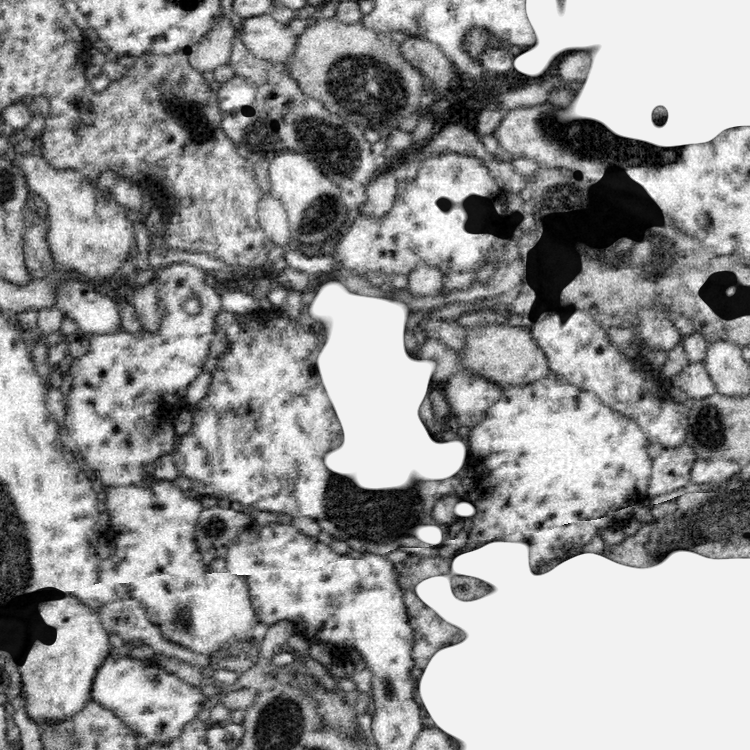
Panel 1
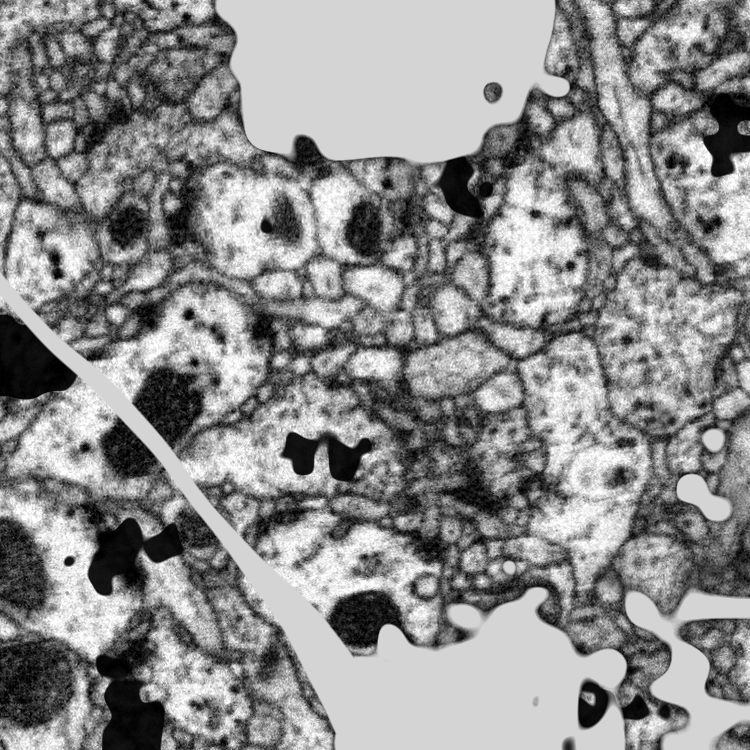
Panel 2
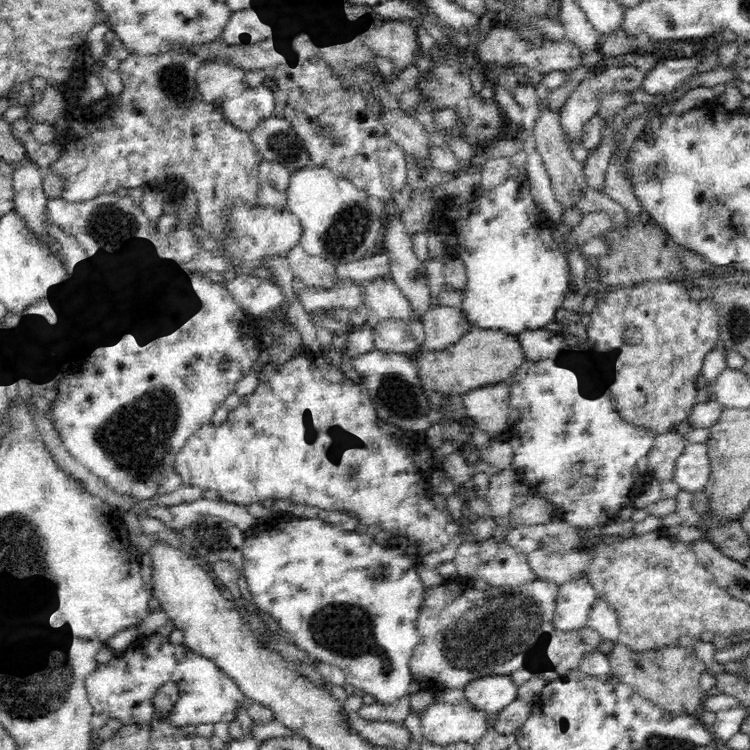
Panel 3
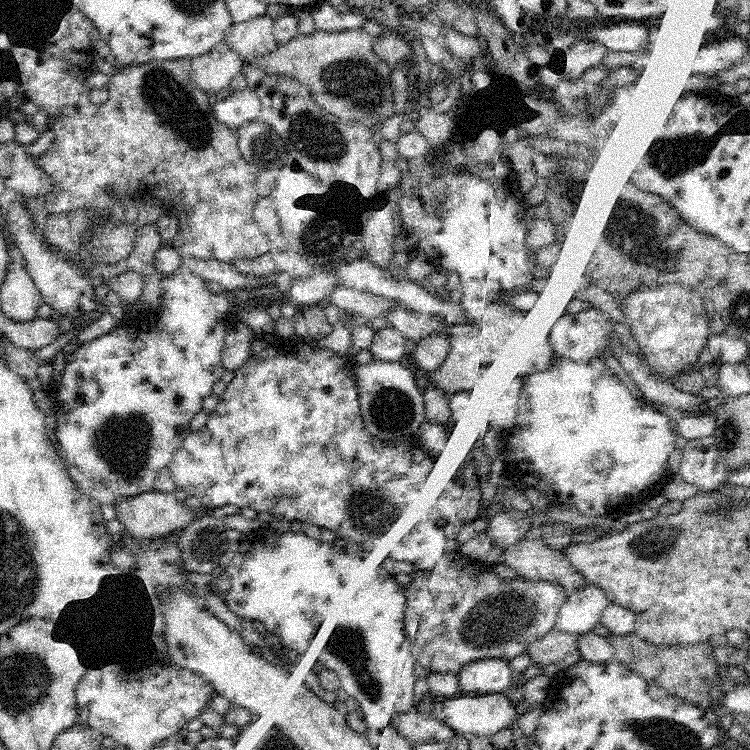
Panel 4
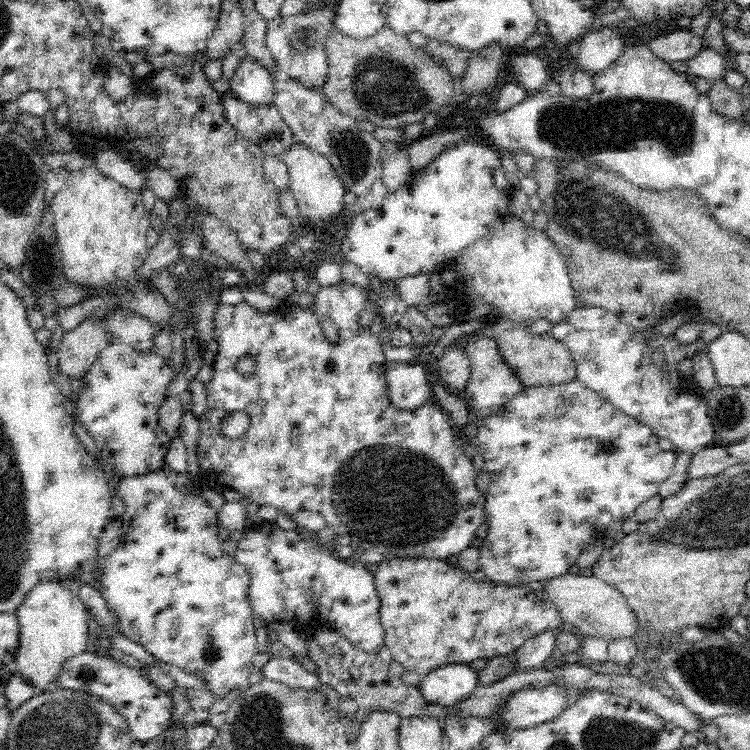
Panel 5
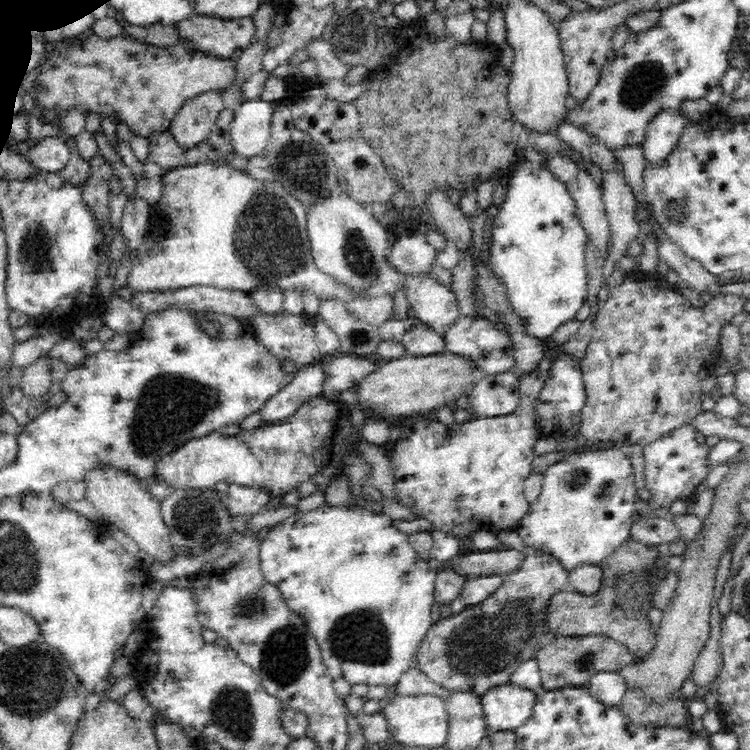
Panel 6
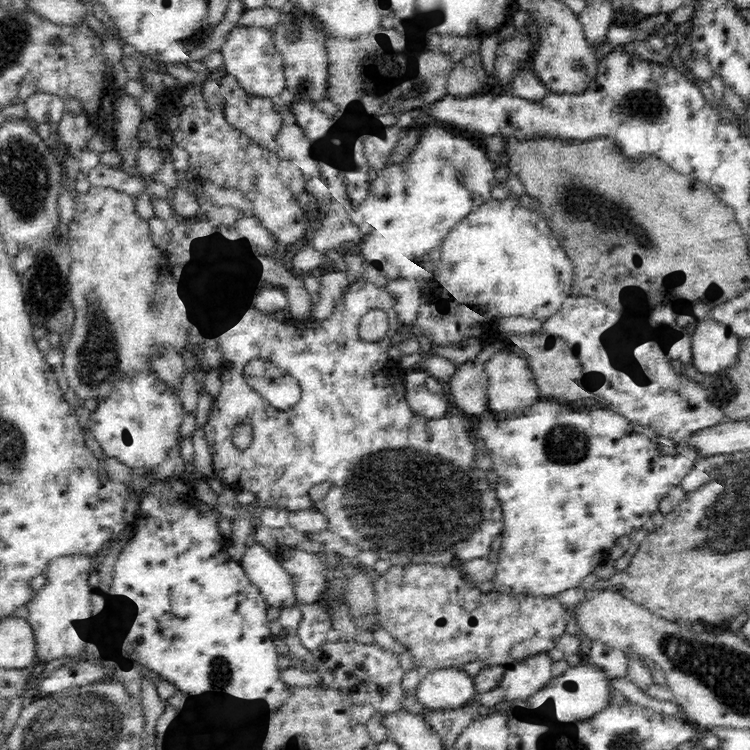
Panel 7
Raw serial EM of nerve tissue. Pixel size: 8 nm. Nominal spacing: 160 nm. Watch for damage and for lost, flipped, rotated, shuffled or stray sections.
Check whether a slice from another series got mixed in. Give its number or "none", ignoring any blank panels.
none

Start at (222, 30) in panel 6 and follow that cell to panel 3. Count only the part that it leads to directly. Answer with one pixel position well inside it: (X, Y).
(247, 27)

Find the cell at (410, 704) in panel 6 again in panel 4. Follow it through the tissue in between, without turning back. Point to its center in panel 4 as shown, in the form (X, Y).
(470, 715)

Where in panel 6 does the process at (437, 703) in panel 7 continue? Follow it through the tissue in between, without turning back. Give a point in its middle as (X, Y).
(507, 708)

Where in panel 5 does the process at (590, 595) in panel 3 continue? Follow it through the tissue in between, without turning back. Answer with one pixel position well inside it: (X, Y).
(530, 658)

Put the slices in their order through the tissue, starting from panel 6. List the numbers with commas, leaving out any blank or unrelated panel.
6, 2, 3, 4, 1, 5, 7

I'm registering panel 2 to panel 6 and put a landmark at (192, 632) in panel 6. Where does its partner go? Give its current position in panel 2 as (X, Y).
(184, 638)

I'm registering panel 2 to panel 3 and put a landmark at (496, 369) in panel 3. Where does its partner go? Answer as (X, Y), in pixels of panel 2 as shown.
(505, 362)

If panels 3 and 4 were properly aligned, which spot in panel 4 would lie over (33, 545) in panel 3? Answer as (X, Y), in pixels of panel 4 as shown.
(20, 552)

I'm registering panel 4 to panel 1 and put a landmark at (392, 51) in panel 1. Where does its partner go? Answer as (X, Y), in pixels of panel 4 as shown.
(388, 53)

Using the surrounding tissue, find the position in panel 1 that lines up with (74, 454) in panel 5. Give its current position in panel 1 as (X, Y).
(61, 456)

